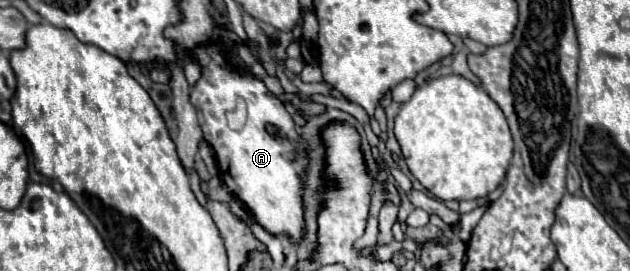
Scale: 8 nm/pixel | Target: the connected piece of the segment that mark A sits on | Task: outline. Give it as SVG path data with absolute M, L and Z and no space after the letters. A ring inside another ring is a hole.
M211 43L211 45L203 45L197 47L193 51L187 53L187 61L197 61L203 69L203 77L197 81L197 85L191 89L191 103L201 111L201 127L203 127L203 137L209 141L209 145L213 147L215 155L217 155L217 163L219 163L219 177L225 181L225 185L231 189L231 193L243 201L243 205L247 207L247 211L251 213L253 221L259 223L267 233L279 237L279 235L287 235L291 241L301 241L305 237L305 209L303 209L303 187L305 187L305 179L307 179L307 143L301 139L301 135L295 129L295 123L291 121L291 115L287 113L285 105L275 99L273 93L269 93L269 89L265 87L263 81L257 81L253 77L251 71L237 71L227 63L225 53L221 53L221 47ZM237 97L243 97L247 101L247 123L241 131L233 131L227 125L225 113L235 109ZM273 125L273 129L277 131L275 135L271 135L267 131L267 127Z

